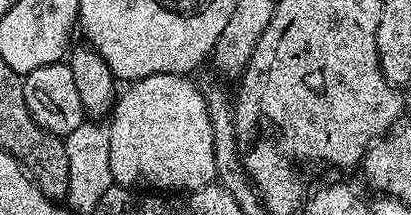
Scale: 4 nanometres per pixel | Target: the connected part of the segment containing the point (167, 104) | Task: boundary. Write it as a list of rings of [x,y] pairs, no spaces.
[[[161,73],[133,82],[126,94],[117,98],[108,121],[113,184],[135,191],[193,191],[215,184],[216,151],[212,119],[208,115],[206,94],[180,73]]]

